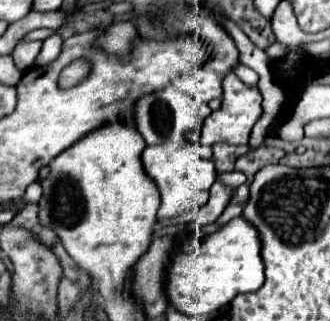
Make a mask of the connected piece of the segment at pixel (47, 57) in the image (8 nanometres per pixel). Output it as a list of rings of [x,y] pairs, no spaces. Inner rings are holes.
[[[54,33],[52,37],[48,37],[42,43],[42,49],[40,49],[38,57],[36,57],[36,65],[48,65],[50,61],[54,61],[58,57],[58,53],[60,53],[60,47],[62,47],[62,37]]]

